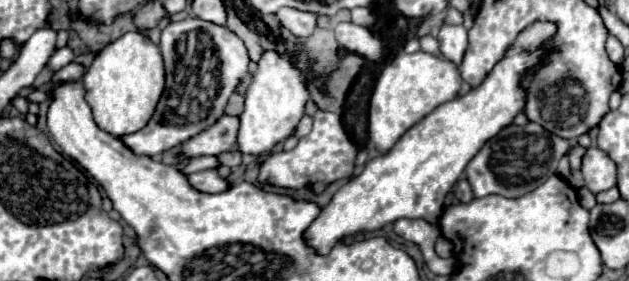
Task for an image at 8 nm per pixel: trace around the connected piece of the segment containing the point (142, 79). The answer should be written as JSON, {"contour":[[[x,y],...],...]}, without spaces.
{"contour":[[[127,32],[121,38],[107,44],[89,66],[83,76],[85,100],[91,106],[93,120],[105,132],[123,136],[141,130],[163,94],[165,70],[161,50],[141,32]]]}

